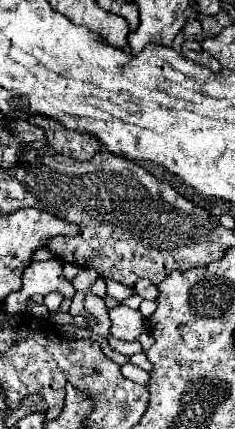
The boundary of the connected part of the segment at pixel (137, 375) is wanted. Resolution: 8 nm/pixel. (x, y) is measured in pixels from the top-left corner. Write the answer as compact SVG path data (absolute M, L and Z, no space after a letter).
M126 363L126 365L122 365L122 375L124 377L128 377L130 381L134 381L134 383L140 383L140 385L148 385L148 381L150 381L150 375L144 371L144 369L140 369L140 367L136 367L136 365L132 365L132 363Z

